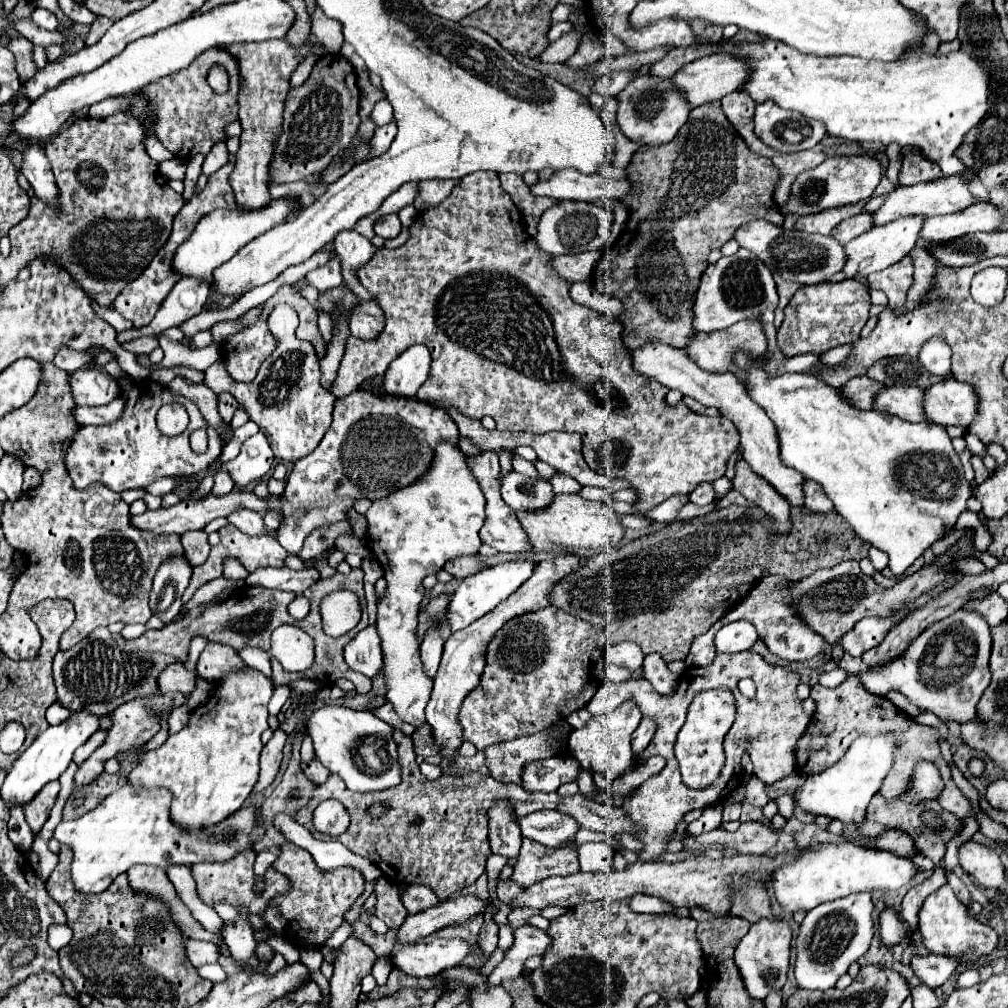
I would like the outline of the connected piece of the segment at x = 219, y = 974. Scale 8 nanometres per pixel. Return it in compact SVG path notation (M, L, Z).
M215 962L215 964L205 964L205 966L199 966L197 968L197 974L205 980L211 980L211 982L223 982L225 980L225 970Z

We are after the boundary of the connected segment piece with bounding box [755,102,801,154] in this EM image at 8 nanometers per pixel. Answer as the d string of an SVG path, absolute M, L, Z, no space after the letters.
M765 102L765 104L757 104L755 108L755 134L773 150L777 152L785 152L785 154L793 154L793 152L801 152L801 146L791 146L787 144L779 134L777 134L777 124L787 124L791 122L791 112L789 110L781 110L779 106L775 106L773 102Z

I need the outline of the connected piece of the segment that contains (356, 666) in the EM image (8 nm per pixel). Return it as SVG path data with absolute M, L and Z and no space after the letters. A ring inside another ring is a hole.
M367 626L365 630L361 630L345 646L345 662L349 664L349 668L363 672L371 680L379 674L383 658L381 658L381 640L375 626Z

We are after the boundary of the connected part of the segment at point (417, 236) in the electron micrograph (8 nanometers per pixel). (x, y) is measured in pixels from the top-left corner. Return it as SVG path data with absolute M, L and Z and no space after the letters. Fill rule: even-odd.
M478 171L461 178L461 182L453 188L451 196L445 198L437 206L429 206L427 210L421 210L415 216L409 230L411 230L411 238L407 240L405 246L401 246L397 250L377 250L373 254L373 258L355 272L361 286L365 286L377 298L379 306L383 308L383 312L385 312L385 330L381 332L381 336L377 340L363 341L353 336L348 337L345 356L341 360L339 374L337 374L337 380L333 384L333 394L337 398L351 394L367 378L383 376L385 370L389 368L389 364L401 352L405 352L413 344L423 344L431 352L431 372L429 372L427 382L419 388L417 398L451 404L461 414L477 418L477 420L481 420L483 416L491 416L497 422L497 430L517 430L517 432L531 432L531 434L545 434L545 432L553 432L553 430L557 430L557 432L579 432L581 442L583 442L581 452L583 452L583 458L587 462L587 466L597 474L629 480L631 486L639 494L639 502L635 504L639 512L655 508L657 504L665 502L669 496L691 494L695 490L695 486L699 486L701 482L715 482L717 478L725 476L725 464L727 464L731 452L735 452L739 448L739 434L737 434L735 424L729 418L711 418L711 416L695 414L683 402L679 402L677 406L669 406L665 402L665 396L667 396L669 388L661 386L657 380L645 378L643 374L637 374L633 370L629 350L621 342L621 324L617 322L617 318L607 316L607 314L599 314L599 312L589 310L589 308L585 308L581 304L575 304L571 300L571 296L569 296L571 282L561 278L553 270L551 256L547 252L543 252L537 246L535 238L531 238L523 230L521 212L517 210L517 206L509 198L509 194L505 194L505 190L501 188L496 173Z

